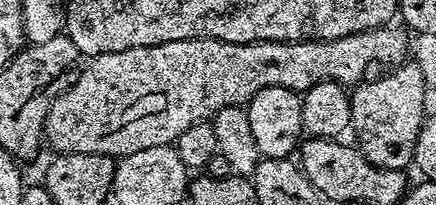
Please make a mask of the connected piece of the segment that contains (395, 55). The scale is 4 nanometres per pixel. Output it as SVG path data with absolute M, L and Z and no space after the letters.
M383 26L350 34L335 40L299 40L297 44L260 42L229 44L223 40L181 40L151 48L120 50L93 57L83 67L80 78L54 99L44 133L55 153L95 152L101 156L123 158L152 146L173 145L188 126L209 121L222 108L245 105L268 86L284 86L299 94L313 84L334 80L354 86L367 75L370 64L397 66L407 59L405 27Z

